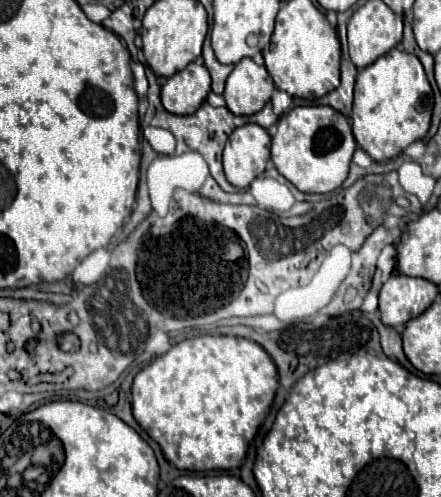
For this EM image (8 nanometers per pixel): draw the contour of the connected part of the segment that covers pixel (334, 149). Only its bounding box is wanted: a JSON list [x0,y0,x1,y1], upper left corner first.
[272,105,356,193]

